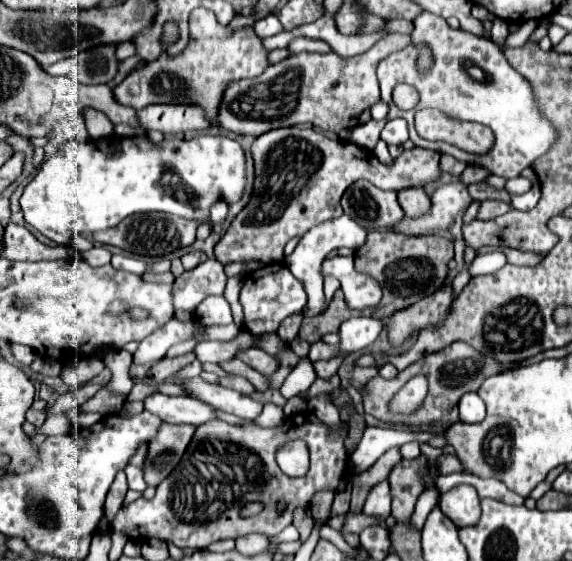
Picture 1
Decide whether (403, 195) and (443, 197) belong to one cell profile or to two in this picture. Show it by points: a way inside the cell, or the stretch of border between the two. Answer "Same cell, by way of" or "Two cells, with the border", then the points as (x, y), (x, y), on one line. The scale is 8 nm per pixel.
Two cells, with the border (405, 215), (408, 216), (408, 218), (416, 219), (422, 217), (423, 215), (429, 214), (429, 211), (431, 210), (431, 198)

